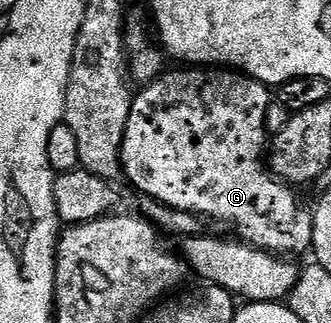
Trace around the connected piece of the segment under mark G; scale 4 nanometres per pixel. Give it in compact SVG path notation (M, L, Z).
M188 66L183 69L185 72L165 71L160 79L153 80L141 87L135 93L132 102L132 113L126 122L126 134L122 142L122 154L120 162L123 175L128 175L133 186L140 192L145 192L145 197L159 200L168 208L177 208L183 212L194 212L201 218L213 216L216 220L221 220L224 224L236 224L235 235L245 244L252 244L255 248L261 248L263 252L275 252L285 258L296 258L299 252L308 252L312 247L312 218L314 215L311 207L300 204L296 197L297 189L293 185L273 176L267 163L266 153L270 148L270 133L266 126L266 110L274 103L274 96L270 93L269 85L261 80L256 80L253 76L246 76L243 72L235 70L225 70L220 66Z

